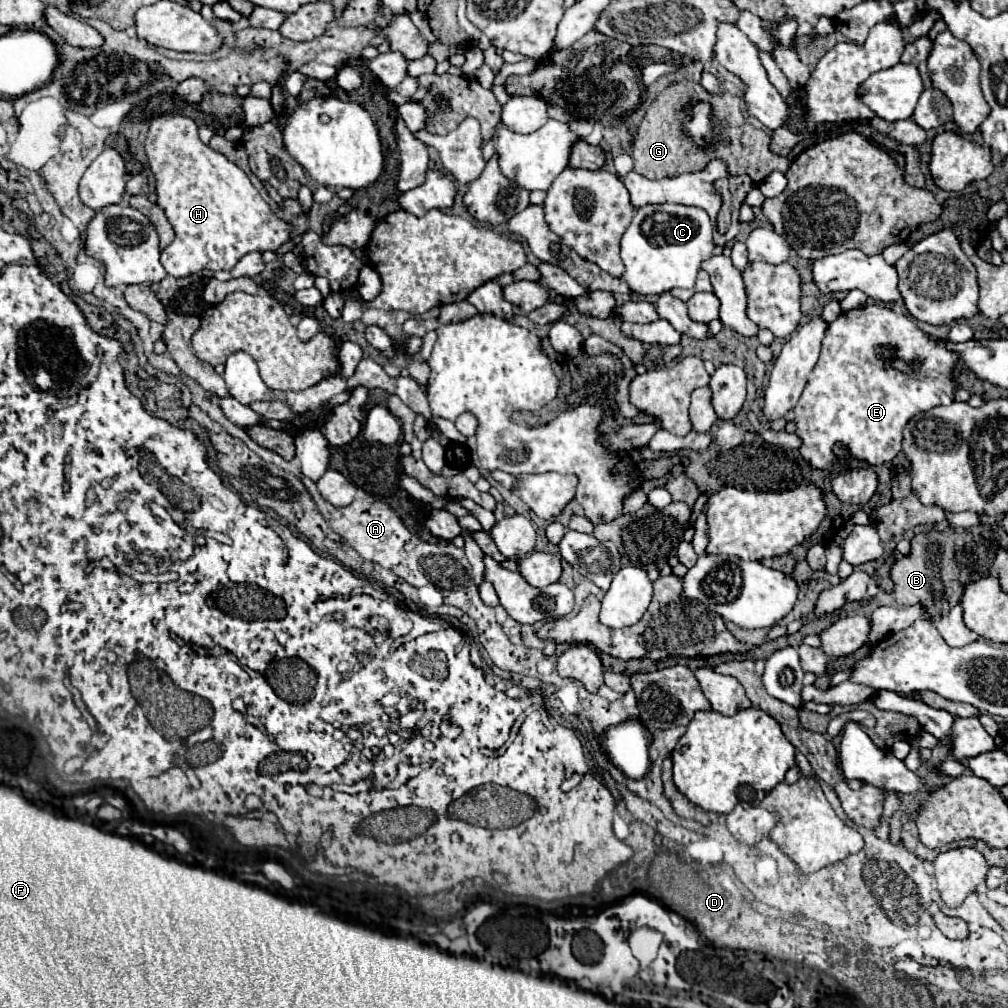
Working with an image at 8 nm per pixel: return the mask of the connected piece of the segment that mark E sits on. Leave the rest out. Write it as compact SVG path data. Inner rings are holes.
M870 304L842 312L828 326L826 338L822 340L820 360L808 376L808 384L794 408L798 426L796 434L802 438L802 458L806 458L812 468L826 468L838 458L846 464L852 464L854 460L868 462L870 466L888 464L900 452L902 432L918 412L928 412L934 406L948 406L954 402L954 394L958 390L958 380L954 378L956 364L958 352L948 350L942 340L934 340L910 318L896 314L886 306ZM894 360L902 360L906 364L920 362L922 380L914 380L914 374L900 372L892 364Z

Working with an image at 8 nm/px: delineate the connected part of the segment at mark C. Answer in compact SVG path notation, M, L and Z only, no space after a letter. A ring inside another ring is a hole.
M646 204L636 208L632 224L620 242L624 262L622 280L640 296L662 294L672 288L690 288L700 264L714 254L714 226L704 210L680 204Z

